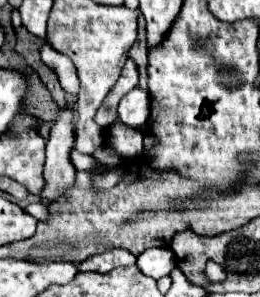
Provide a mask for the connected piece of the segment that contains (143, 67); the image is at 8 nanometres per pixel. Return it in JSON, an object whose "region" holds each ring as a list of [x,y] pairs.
{"region":[[[139,16],[139,34],[129,50],[129,58],[135,60],[139,68],[139,86],[147,88],[147,44],[145,44],[145,20]]]}

